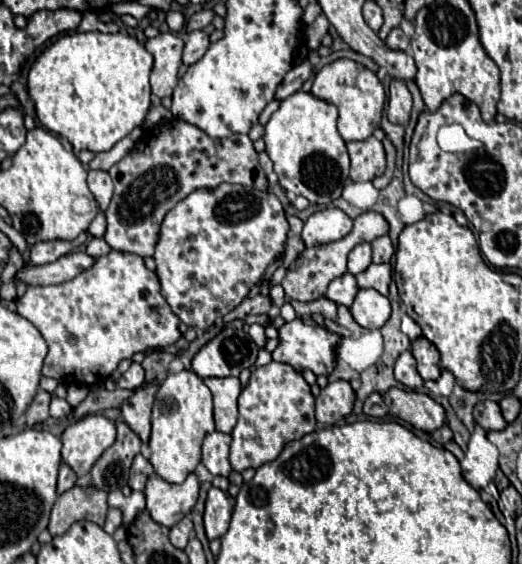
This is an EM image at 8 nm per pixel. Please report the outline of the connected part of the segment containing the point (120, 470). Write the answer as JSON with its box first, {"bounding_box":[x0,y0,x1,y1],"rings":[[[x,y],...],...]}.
{"bounding_box":[77,422,141,492],"rings":[[[117,422],[117,442],[103,452],[89,474],[77,478],[79,488],[97,488],[111,492],[115,488],[127,486],[129,466],[133,456],[141,450],[141,440],[129,430],[125,422]]]}

